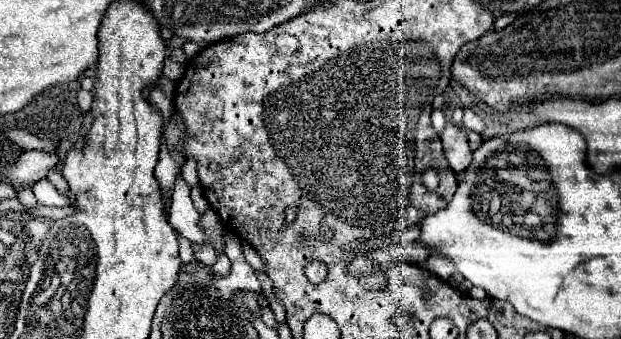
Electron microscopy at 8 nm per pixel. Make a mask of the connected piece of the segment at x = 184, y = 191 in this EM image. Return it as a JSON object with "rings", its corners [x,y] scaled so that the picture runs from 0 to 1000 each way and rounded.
{"rings":[[[291,510],[285,516],[282,552],[279,552],[275,575],[275,622],[272,622],[272,658],[282,670],[282,681],[288,693],[295,693],[298,705],[311,711],[311,717],[340,717],[330,693],[330,681],[317,664],[320,652],[320,622],[311,611],[308,593],[308,552],[298,540],[298,528],[291,522]]]}

